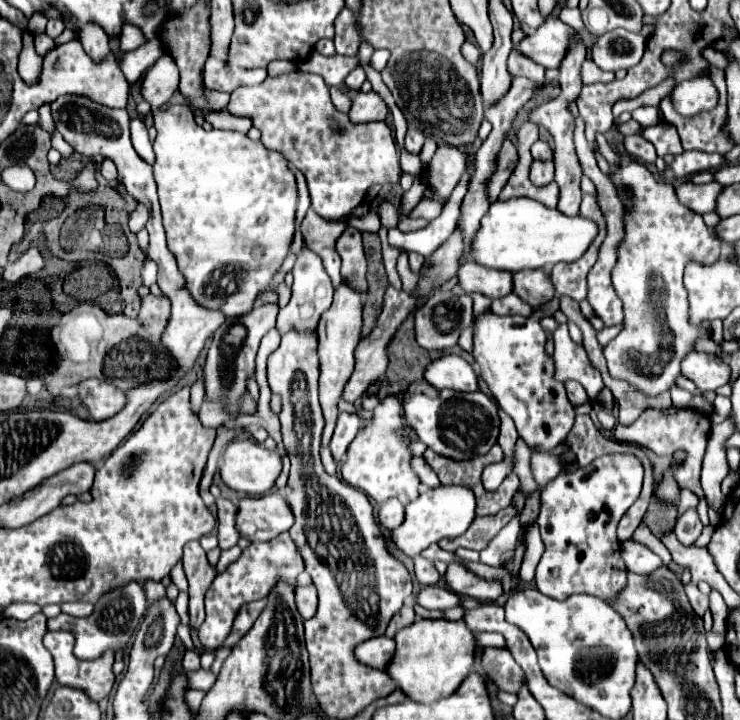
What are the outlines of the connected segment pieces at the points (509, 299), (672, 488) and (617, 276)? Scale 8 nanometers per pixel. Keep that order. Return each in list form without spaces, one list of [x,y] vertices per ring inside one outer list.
[[[510,293],[510,295],[502,297],[502,299],[494,299],[492,305],[490,305],[490,309],[494,309],[498,315],[524,315],[526,317],[526,315],[534,313],[534,307],[528,305],[528,303],[524,303],[514,293]]]
[[[668,473],[668,475],[664,475],[662,483],[660,483],[660,485],[658,485],[658,489],[656,489],[656,495],[658,495],[662,501],[670,501],[670,503],[678,499],[680,489],[678,489],[676,481],[670,477],[670,473]]]
[[[624,161],[620,167],[614,167],[612,183],[616,185],[618,193],[622,185],[630,187],[634,199],[626,199],[620,193],[620,199],[626,209],[626,219],[624,219],[626,237],[618,247],[618,263],[612,269],[612,283],[618,297],[624,303],[624,329],[616,339],[612,339],[604,347],[604,355],[608,359],[608,369],[612,377],[634,383],[646,395],[658,395],[672,387],[672,383],[680,375],[680,361],[694,351],[694,345],[702,335],[702,329],[688,321],[688,291],[682,285],[684,267],[690,261],[700,261],[700,263],[716,261],[722,253],[722,245],[716,239],[712,239],[710,229],[706,227],[702,215],[684,207],[678,201],[674,187],[656,181],[654,175],[644,165],[636,161]]]

